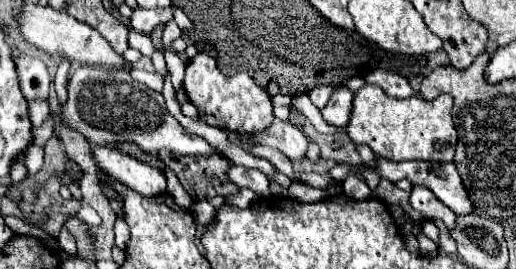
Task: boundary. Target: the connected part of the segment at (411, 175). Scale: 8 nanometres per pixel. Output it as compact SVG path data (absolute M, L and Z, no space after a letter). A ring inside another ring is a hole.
M375 156L375 164L367 166L367 168L393 184L397 180L405 178L411 184L427 186L455 214L467 214L473 208L453 162L443 164L443 162L417 162L417 160L413 160L413 162L399 162L397 164L393 160L385 160L381 156Z

